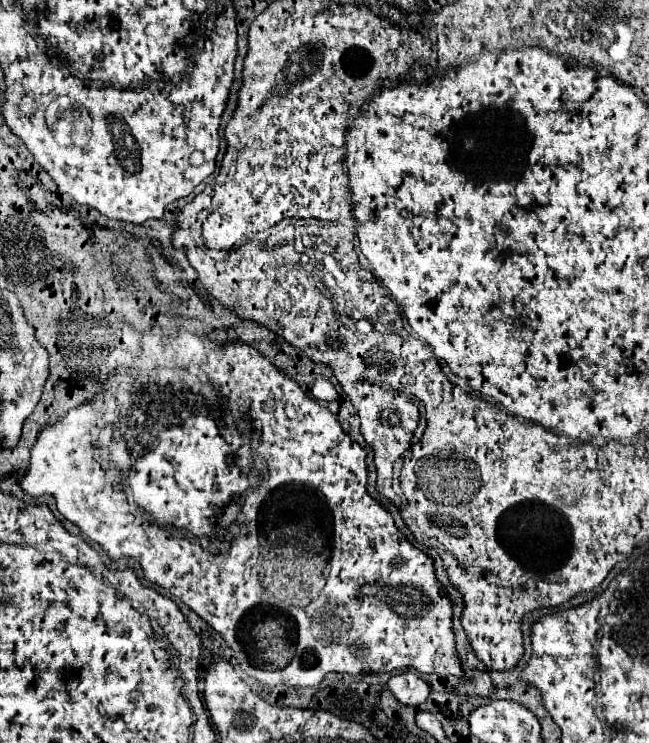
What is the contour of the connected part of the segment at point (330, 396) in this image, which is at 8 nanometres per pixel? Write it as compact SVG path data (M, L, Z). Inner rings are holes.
M321 377L321 379L315 381L311 393L313 393L315 399L323 399L323 401L335 401L335 399L339 397L337 391L335 391L335 387L333 387L333 385L329 383L329 379L325 379L325 377Z

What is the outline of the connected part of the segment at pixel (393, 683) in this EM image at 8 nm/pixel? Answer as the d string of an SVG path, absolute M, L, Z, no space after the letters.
M397 673L387 681L387 687L403 705L421 705L429 697L429 685L415 673Z

